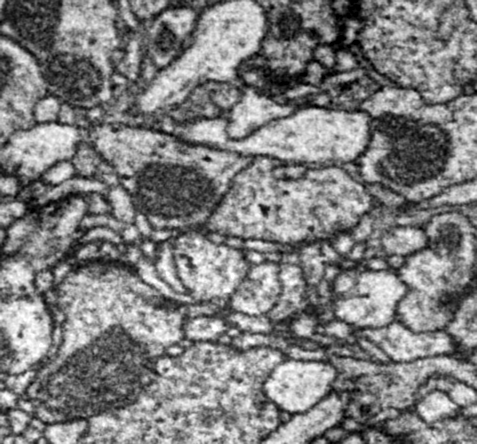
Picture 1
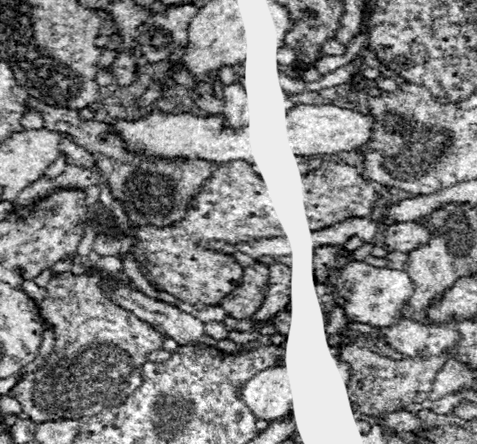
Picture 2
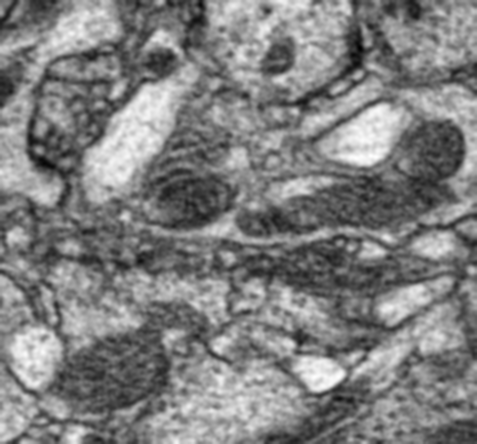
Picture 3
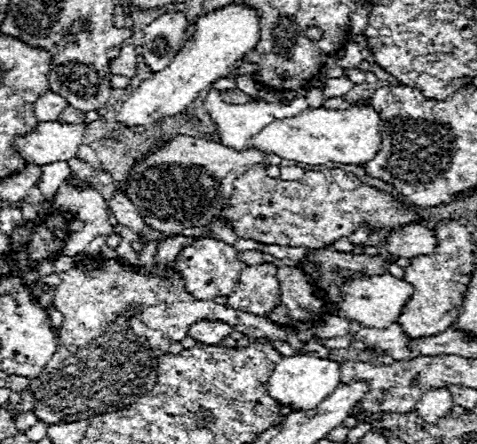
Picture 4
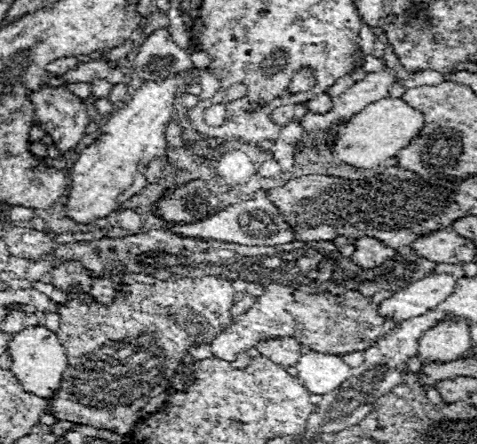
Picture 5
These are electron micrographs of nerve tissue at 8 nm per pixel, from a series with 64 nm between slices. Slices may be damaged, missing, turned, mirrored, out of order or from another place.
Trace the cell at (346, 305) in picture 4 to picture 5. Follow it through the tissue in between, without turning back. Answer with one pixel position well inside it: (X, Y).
(429, 293)

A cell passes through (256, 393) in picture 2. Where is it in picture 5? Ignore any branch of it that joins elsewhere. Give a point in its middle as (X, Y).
(321, 373)

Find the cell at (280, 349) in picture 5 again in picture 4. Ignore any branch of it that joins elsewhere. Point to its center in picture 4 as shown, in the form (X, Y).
(130, 320)

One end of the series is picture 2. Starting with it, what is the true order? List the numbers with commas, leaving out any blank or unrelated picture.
2, 1, 4, 3, 5

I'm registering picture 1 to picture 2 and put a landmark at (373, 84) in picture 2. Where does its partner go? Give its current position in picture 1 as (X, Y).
(358, 88)

